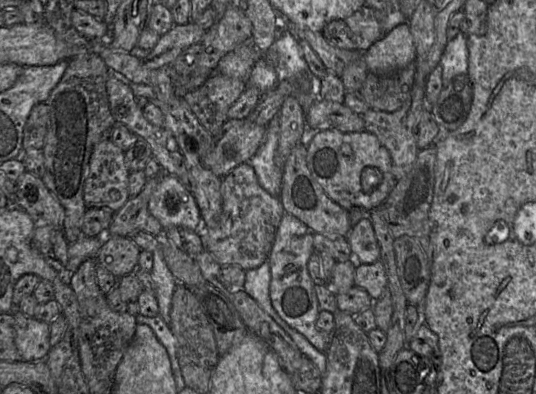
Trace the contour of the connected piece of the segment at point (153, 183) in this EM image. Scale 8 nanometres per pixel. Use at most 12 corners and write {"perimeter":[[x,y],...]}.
{"perimeter":[[160,176],[149,178],[138,195],[114,212],[108,234],[147,231],[163,235],[150,213]]}

